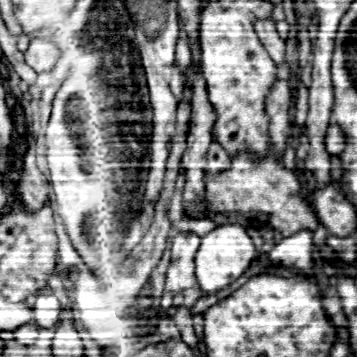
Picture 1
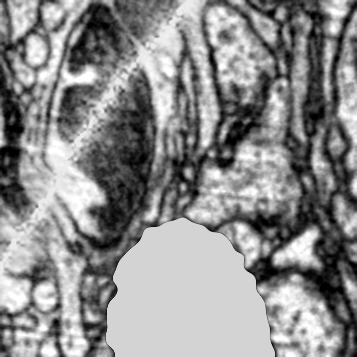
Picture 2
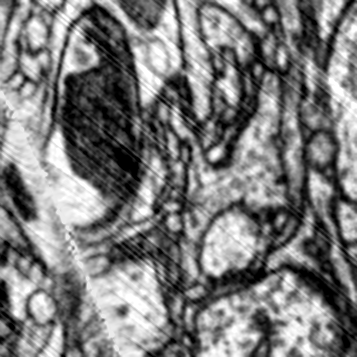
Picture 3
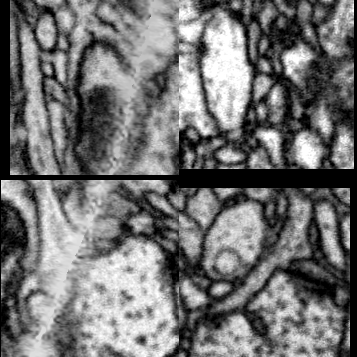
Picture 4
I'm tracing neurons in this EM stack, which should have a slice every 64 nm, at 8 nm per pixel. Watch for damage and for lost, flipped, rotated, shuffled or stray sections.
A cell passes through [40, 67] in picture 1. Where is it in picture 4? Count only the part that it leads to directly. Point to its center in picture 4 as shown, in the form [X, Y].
[46, 30]

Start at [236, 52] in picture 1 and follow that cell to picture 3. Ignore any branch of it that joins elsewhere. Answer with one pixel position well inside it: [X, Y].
[221, 31]

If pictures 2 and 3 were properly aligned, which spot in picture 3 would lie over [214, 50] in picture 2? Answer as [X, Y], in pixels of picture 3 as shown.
[208, 50]

